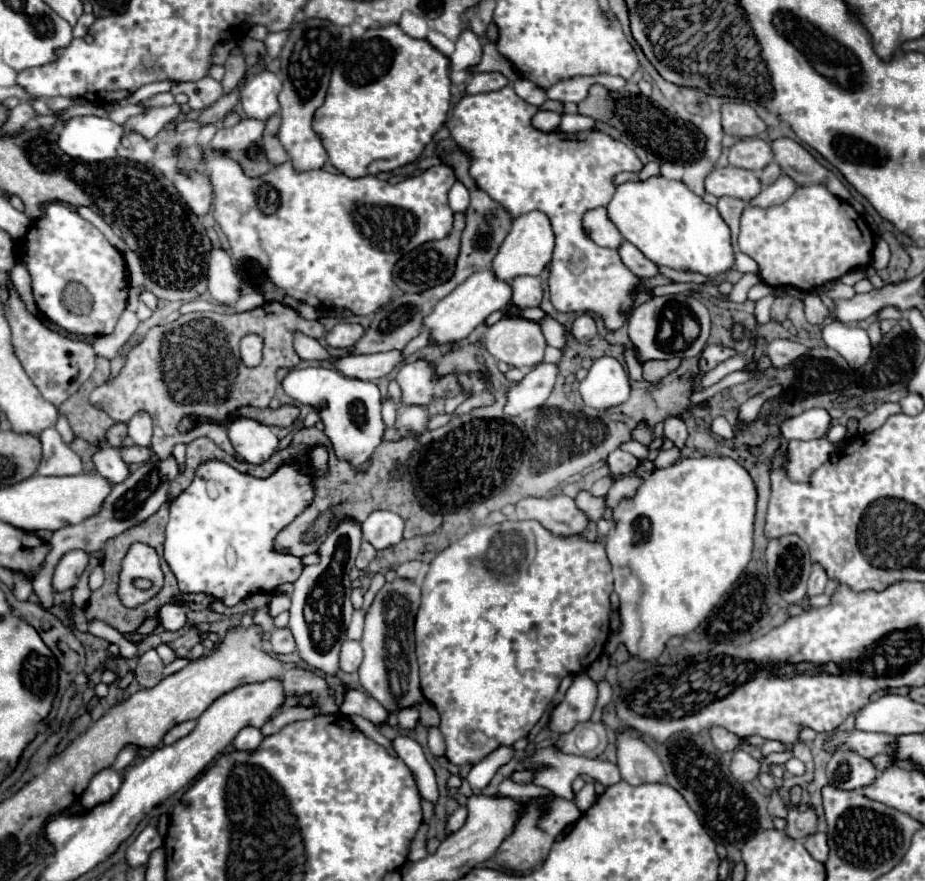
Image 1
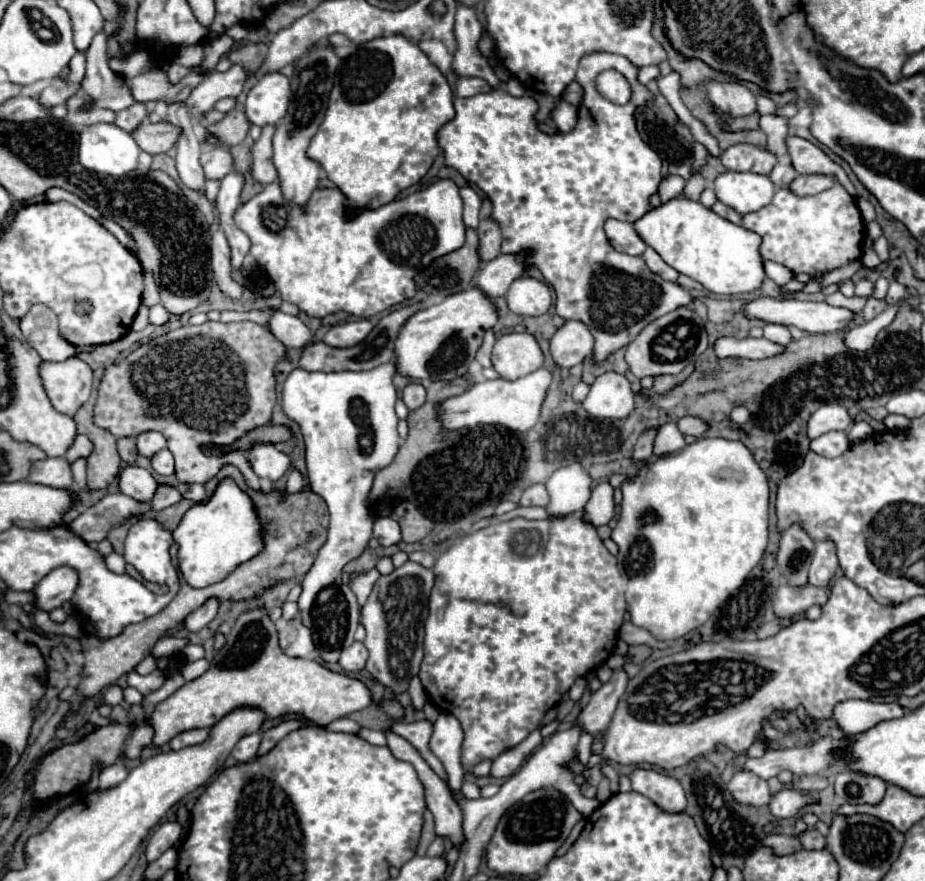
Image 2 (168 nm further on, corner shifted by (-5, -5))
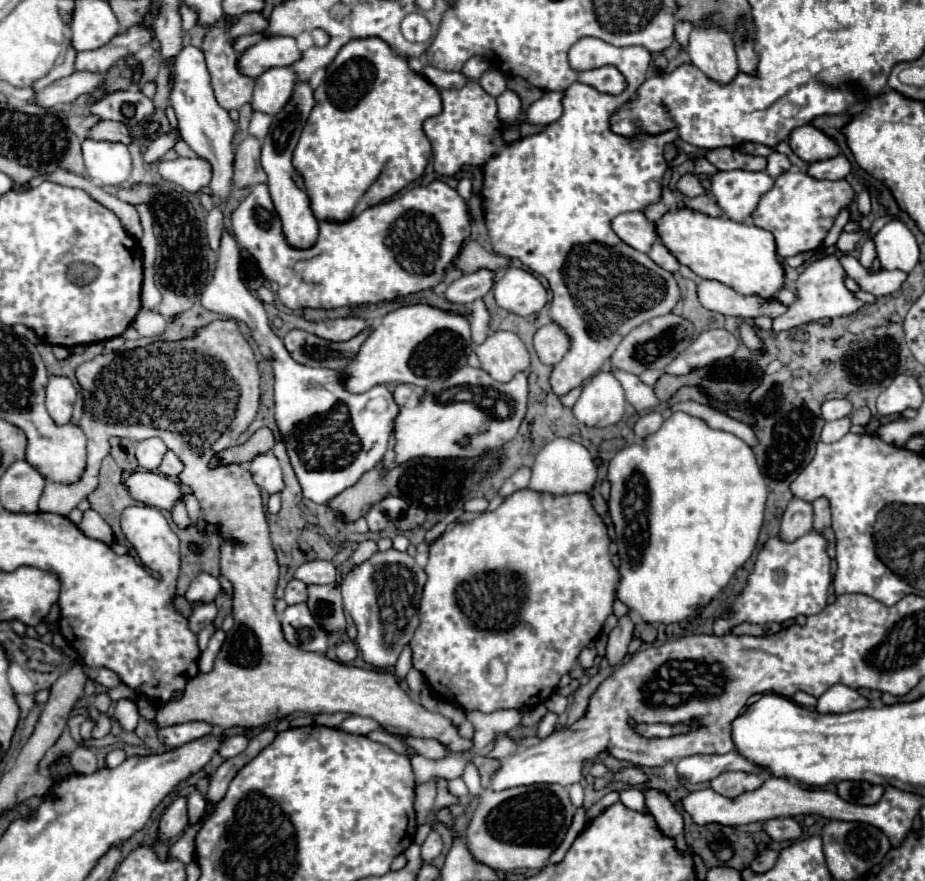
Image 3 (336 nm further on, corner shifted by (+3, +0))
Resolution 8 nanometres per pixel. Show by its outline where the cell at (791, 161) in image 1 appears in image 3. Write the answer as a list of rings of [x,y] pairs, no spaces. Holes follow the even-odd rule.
[[[802,125],[794,129],[794,133],[790,133],[788,137],[788,143],[790,143],[790,149],[806,163],[824,161],[840,153],[836,143],[812,125]]]

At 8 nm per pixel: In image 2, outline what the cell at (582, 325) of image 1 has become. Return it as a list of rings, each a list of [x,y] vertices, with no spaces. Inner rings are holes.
[[[568,320],[564,326],[556,330],[556,334],[550,338],[550,354],[554,362],[562,368],[572,368],[576,364],[582,364],[586,356],[590,356],[594,346],[594,338],[582,322]]]

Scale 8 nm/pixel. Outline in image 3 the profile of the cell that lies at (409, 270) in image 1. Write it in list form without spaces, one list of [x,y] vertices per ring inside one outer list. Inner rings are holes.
[[[468,241],[462,245],[460,253],[456,255],[456,259],[452,261],[452,267],[450,269],[460,269],[464,273],[472,273],[472,271],[478,271],[482,267],[488,267],[488,269],[506,269],[510,265],[510,259],[508,257],[502,257],[502,255],[494,255],[494,253],[488,253],[478,241]]]

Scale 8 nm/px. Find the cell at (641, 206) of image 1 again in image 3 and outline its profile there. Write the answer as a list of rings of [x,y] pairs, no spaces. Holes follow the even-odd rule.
[[[678,207],[664,213],[658,221],[654,221],[654,225],[656,225],[658,241],[662,241],[666,249],[670,249],[670,253],[678,259],[680,265],[690,267],[702,279],[724,283],[742,295],[756,293],[760,297],[770,297],[778,293],[784,285],[784,267],[780,263],[780,257],[776,255],[774,237],[766,229],[760,229],[750,223],[736,223],[736,221],[730,221],[728,217],[710,217],[688,207]]]

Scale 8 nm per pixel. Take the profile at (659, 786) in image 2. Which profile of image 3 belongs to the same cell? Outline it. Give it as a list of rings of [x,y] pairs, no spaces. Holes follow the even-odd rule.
[[[644,789],[644,799],[648,811],[654,815],[658,827],[668,835],[668,837],[678,837],[684,829],[684,821],[680,811],[672,805],[670,797],[658,789]]]

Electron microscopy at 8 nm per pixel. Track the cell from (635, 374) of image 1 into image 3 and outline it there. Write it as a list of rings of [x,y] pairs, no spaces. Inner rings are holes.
[[[710,329],[704,331],[696,337],[696,341],[690,343],[688,351],[678,355],[666,369],[662,371],[644,371],[640,375],[640,381],[646,385],[654,385],[656,379],[662,373],[672,373],[672,375],[686,375],[692,369],[710,365],[722,357],[732,357],[734,351],[738,349],[738,337],[726,329]]]

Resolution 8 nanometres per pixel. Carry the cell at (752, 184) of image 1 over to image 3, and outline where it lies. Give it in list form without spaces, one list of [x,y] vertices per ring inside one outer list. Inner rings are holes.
[[[718,171],[710,177],[710,193],[732,221],[744,221],[758,205],[760,197],[774,185],[766,171]]]

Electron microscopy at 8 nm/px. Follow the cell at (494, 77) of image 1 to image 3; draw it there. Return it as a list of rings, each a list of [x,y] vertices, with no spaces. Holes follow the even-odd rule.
[[[432,65],[422,69],[422,75],[434,83],[438,89],[462,89],[462,85],[468,83],[468,77],[462,73],[446,73],[442,69],[436,69]]]

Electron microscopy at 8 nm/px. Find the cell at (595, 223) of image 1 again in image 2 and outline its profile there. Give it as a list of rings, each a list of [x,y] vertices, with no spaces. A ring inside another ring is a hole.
[[[608,220],[606,222],[606,230],[608,230],[608,240],[610,244],[624,254],[632,254],[632,256],[640,256],[646,250],[644,240],[638,236],[638,232],[634,230],[634,224],[630,222],[620,222],[620,220]]]

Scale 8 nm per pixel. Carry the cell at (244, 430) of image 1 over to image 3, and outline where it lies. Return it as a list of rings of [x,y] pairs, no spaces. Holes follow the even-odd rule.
[[[272,451],[254,457],[254,461],[250,461],[250,473],[254,477],[254,483],[258,487],[262,487],[264,491],[268,491],[270,495],[282,491],[282,487],[284,487],[280,463]]]

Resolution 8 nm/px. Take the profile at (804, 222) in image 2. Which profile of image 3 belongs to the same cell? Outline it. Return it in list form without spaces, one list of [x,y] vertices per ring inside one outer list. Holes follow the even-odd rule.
[[[782,173],[770,191],[766,191],[752,213],[752,223],[774,235],[780,257],[794,257],[814,251],[828,235],[836,215],[854,203],[854,191],[848,181],[818,181],[806,173]]]

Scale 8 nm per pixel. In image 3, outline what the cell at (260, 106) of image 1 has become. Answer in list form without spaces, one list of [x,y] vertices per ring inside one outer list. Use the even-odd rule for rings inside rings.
[[[274,67],[256,77],[256,87],[252,93],[252,109],[276,115],[290,99],[292,87],[296,83],[296,73],[290,67]]]

